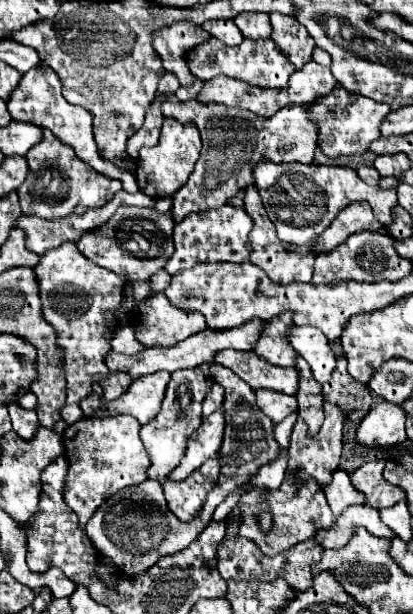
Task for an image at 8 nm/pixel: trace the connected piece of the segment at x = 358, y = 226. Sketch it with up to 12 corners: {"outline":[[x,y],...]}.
{"outline":[[365,203],[347,205],[337,219],[345,235],[379,231],[381,223]]}

